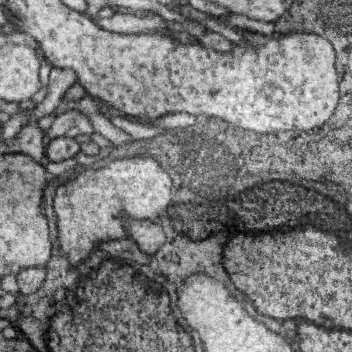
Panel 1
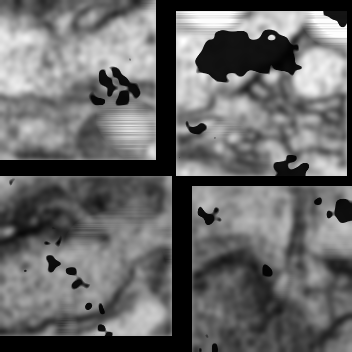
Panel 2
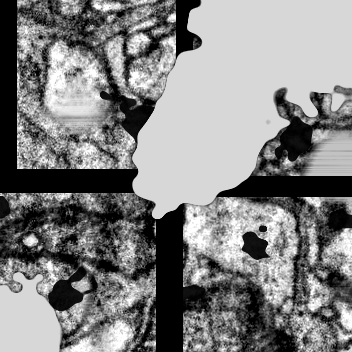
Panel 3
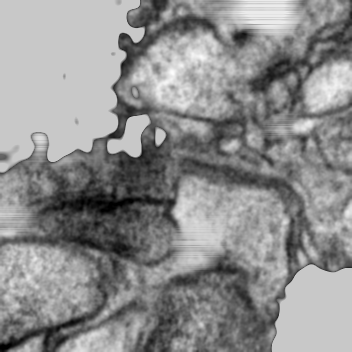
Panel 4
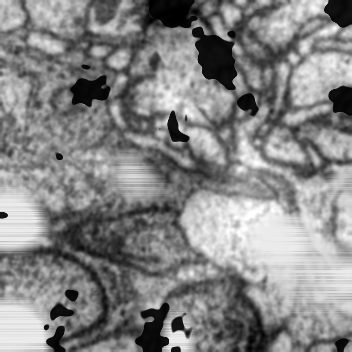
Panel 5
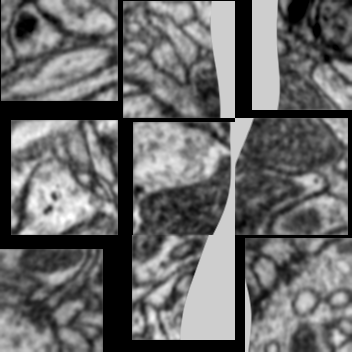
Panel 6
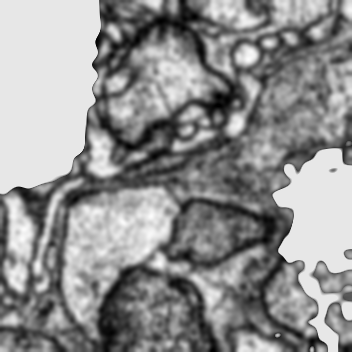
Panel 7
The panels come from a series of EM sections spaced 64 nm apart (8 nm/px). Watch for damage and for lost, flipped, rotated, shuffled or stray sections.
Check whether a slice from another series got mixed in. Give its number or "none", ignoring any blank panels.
6

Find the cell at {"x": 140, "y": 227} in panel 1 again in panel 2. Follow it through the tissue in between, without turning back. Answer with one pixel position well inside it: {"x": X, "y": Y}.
{"x": 203, "y": 232}

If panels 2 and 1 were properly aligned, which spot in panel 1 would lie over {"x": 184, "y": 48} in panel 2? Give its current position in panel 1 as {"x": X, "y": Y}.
{"x": 147, "y": 51}

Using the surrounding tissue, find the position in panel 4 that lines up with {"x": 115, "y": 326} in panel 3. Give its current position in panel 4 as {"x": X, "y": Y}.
{"x": 136, "y": 310}

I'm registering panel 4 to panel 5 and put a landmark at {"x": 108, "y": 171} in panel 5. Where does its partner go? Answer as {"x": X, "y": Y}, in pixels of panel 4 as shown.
{"x": 100, "y": 161}

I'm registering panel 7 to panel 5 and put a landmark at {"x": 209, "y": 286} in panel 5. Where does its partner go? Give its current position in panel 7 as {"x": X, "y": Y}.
{"x": 150, "y": 276}

